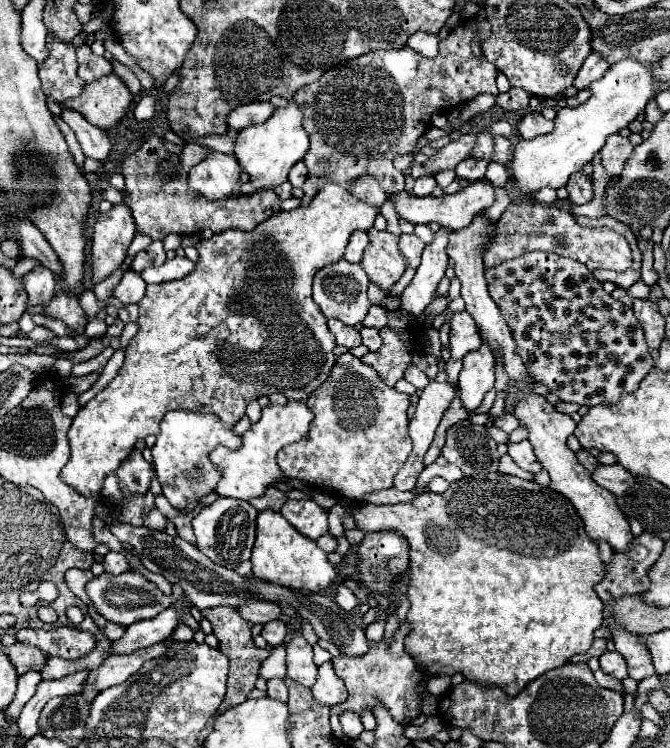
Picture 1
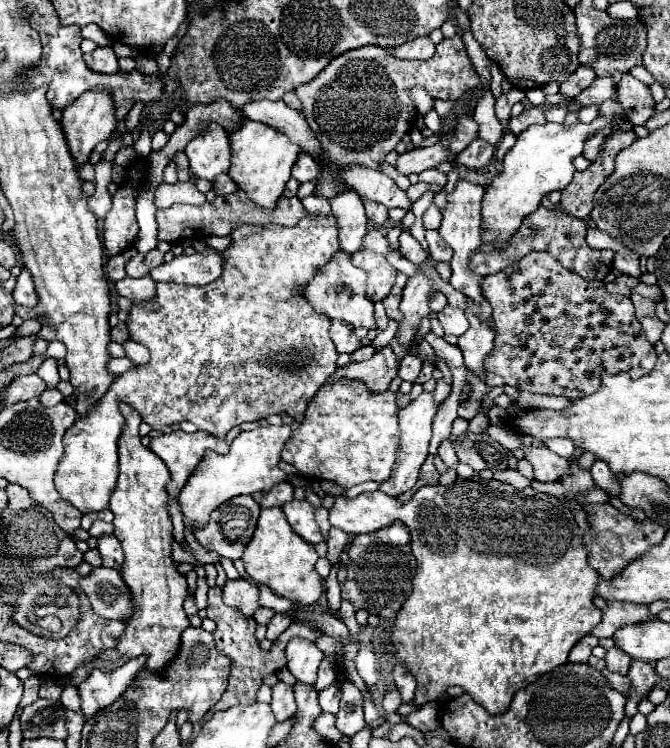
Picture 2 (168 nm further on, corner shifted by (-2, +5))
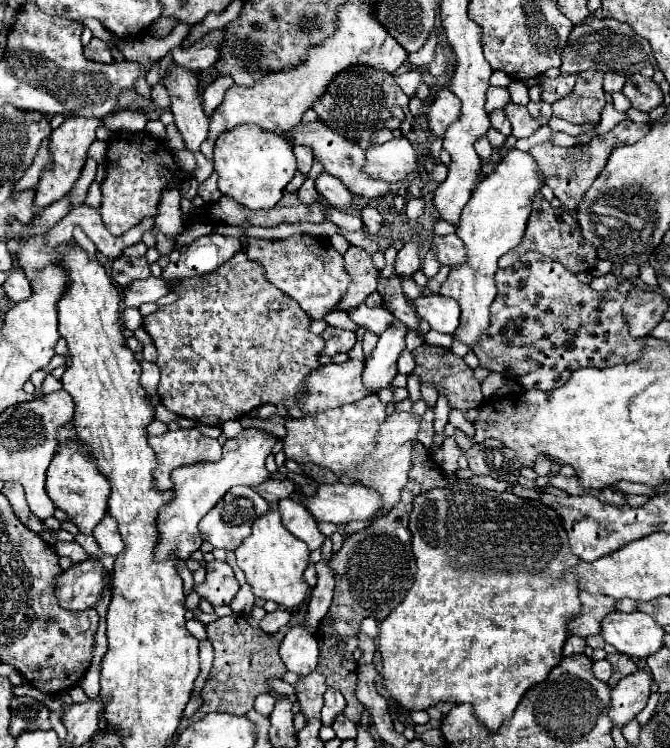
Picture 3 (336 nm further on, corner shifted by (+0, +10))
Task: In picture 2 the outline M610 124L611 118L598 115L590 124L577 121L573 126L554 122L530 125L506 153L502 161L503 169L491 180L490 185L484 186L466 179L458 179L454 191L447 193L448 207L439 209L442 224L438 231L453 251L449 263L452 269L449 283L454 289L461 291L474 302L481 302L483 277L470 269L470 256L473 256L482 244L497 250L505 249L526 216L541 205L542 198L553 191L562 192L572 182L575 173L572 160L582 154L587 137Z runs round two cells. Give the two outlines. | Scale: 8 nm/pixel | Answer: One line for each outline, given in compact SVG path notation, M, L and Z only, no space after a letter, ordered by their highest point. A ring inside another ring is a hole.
M598 115L590 124L583 124L579 121L573 126L565 126L559 123L534 124L520 134L515 145L506 153L502 161L502 171L500 171L491 181L490 185L485 186L485 196L482 201L482 243L484 246L490 245L493 249L505 249L514 235L520 229L522 221L530 212L538 209L541 205L542 198L548 196L553 191L560 191L572 182L572 176L575 173L574 164L576 157L582 154L584 143L587 137L604 129L612 124L611 118L603 118Z
M458 179L454 191L447 193L446 201L448 207L439 209L442 214L440 225L440 236L446 241L446 244L452 249L452 259L450 259L451 277L449 283L454 289L461 291L466 297L474 302L481 302L483 298L481 290L482 276L474 273L470 269L470 256L477 252L482 246L482 201L485 196L485 186L478 183L473 183L466 179Z

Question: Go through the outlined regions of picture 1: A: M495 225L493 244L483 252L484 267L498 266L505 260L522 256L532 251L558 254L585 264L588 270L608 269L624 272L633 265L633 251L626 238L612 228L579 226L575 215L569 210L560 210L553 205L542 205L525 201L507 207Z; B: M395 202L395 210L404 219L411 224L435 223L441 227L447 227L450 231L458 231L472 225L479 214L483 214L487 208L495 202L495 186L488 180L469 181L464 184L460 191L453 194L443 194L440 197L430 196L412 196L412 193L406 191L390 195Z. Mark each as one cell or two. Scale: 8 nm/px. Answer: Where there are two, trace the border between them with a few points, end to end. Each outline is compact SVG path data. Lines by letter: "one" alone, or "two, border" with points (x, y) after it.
A: one
B: one

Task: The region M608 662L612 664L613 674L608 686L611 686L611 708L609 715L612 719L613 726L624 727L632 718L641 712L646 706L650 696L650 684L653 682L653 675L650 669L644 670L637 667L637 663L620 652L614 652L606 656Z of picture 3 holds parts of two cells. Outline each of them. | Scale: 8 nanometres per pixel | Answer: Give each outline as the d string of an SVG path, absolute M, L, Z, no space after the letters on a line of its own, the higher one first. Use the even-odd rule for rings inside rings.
M620 652L608 654L606 659L608 659L608 662L613 667L612 678L607 682L608 686L611 687L615 686L624 676L629 676L629 674L632 674L637 669L637 663L632 658L629 658L629 656L620 654Z
M642 668L624 676L611 687L611 708L609 715L613 726L624 727L646 706L650 696L653 675L650 669Z

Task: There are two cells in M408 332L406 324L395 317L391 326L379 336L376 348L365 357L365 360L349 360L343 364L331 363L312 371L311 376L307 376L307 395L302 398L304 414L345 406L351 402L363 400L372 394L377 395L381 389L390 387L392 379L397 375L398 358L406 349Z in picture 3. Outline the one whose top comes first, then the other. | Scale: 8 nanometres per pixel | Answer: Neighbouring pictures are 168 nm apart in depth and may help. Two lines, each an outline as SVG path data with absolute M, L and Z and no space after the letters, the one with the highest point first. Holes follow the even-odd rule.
M395 317L391 326L379 336L376 348L365 357L363 382L373 395L391 386L392 379L397 375L398 358L406 349L408 332L406 324Z
M365 360L320 366L307 376L307 395L302 398L305 415L322 412L372 395L363 382Z

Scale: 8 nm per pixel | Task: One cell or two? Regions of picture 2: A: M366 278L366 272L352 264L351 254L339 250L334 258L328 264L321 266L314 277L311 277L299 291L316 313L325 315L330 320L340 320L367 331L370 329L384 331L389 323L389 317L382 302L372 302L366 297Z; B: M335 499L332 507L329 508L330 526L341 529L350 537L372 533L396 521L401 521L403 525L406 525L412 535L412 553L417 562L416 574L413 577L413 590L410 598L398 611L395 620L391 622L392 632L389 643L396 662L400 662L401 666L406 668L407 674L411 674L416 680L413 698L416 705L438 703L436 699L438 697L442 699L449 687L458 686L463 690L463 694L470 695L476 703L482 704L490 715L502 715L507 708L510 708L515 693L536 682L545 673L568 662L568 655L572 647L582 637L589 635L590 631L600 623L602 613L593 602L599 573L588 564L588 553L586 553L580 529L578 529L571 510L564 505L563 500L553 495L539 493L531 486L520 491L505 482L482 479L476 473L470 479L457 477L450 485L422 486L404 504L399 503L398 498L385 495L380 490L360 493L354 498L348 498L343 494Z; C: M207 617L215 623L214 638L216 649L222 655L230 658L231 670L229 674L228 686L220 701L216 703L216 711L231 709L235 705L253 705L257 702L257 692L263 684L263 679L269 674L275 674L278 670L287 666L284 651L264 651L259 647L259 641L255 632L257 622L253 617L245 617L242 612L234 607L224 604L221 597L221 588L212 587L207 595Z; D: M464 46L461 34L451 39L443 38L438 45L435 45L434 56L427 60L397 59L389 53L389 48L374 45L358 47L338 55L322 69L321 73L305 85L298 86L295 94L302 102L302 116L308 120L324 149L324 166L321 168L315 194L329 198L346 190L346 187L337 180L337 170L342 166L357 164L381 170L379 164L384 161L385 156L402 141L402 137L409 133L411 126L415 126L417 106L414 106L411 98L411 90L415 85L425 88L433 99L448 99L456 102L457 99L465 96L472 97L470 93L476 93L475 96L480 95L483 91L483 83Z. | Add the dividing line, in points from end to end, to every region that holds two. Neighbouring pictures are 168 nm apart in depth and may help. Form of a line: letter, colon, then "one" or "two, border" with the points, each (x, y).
A: two, border (374, 302), (373, 316), (378, 329)
B: one
C: one
D: one

